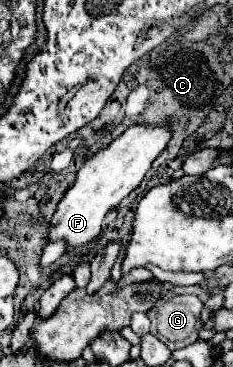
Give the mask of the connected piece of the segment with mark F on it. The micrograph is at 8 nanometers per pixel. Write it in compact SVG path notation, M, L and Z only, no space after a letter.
M131 126L107 148L91 156L77 172L75 184L65 192L57 212L53 214L47 234L49 242L63 240L67 248L81 248L93 242L101 234L105 214L117 208L119 202L141 184L153 160L165 150L169 138L171 134L167 126Z

